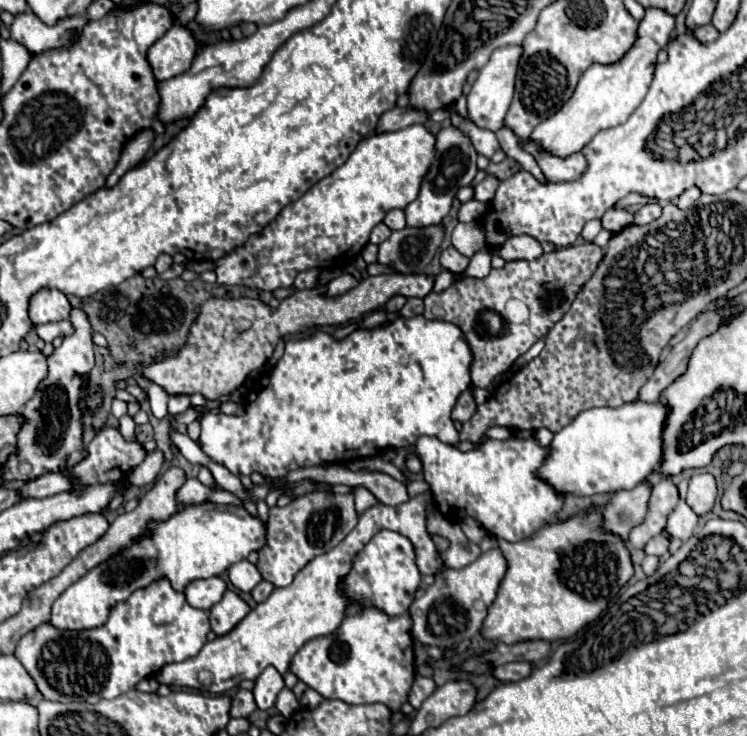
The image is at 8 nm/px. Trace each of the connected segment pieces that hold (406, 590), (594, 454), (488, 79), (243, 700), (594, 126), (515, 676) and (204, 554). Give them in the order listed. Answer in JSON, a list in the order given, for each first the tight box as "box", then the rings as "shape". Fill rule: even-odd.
[{"box":[340,531,420,615],"shape":[[[380,531],[354,559],[352,571],[340,585],[342,591],[356,601],[356,605],[374,605],[388,615],[404,613],[414,601],[414,593],[420,587],[420,571],[414,563],[412,543],[394,531]]]},{"box":[536,403,666,497],"shape":[[[624,403],[622,407],[598,407],[580,413],[570,425],[558,431],[550,443],[544,465],[536,471],[542,481],[548,481],[560,495],[590,497],[596,493],[614,493],[620,489],[634,489],[644,481],[662,461],[662,427],[666,421],[664,403]]]},{"box":[468,45,522,131],"shape":[[[508,45],[500,47],[490,55],[490,61],[480,69],[480,75],[476,83],[470,89],[468,95],[468,117],[478,127],[498,131],[504,125],[504,115],[512,103],[514,97],[514,81],[516,81],[516,69],[522,53],[522,45]]]},{"box":[230,689,256,717],"shape":[[[240,689],[232,701],[232,711],[230,715],[232,717],[248,717],[252,711],[256,709],[256,703],[254,703],[254,695],[252,691],[248,689]]]},{"box":[530,9,674,157],"shape":[[[646,9],[644,19],[638,27],[638,41],[636,45],[614,65],[592,65],[584,71],[582,79],[574,95],[564,103],[564,107],[554,113],[550,119],[542,121],[530,135],[532,141],[540,151],[552,153],[554,157],[570,157],[572,153],[580,153],[592,137],[616,125],[628,121],[632,111],[644,99],[648,85],[654,75],[656,53],[666,47],[670,33],[674,29],[674,17],[664,13],[662,9]]]},{"box":[492,661,534,681],"shape":[[[516,661],[516,663],[506,663],[502,667],[496,667],[492,673],[494,677],[498,677],[500,681],[520,681],[524,677],[530,677],[534,665],[526,663],[526,661]]]},{"box":[50,503,264,629],"shape":[[[216,503],[192,505],[176,513],[168,521],[150,523],[152,535],[140,539],[120,555],[100,563],[88,571],[80,581],[70,585],[52,605],[50,623],[58,629],[94,629],[108,621],[110,609],[126,601],[136,589],[150,585],[158,577],[168,577],[176,591],[182,591],[194,579],[208,579],[220,575],[232,563],[242,561],[248,553],[264,545],[264,525],[248,515],[242,507],[228,507]]]}]

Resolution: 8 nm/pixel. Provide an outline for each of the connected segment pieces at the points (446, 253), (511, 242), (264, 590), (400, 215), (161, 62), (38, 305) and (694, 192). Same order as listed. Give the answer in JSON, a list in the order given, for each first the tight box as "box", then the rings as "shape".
[{"box":[440,247,470,273],"shape":[[[454,247],[444,249],[442,255],[440,255],[440,265],[442,265],[442,269],[448,269],[448,271],[452,271],[452,273],[462,273],[462,271],[466,269],[468,261],[470,261],[470,259],[468,259],[466,255],[462,255],[460,251],[456,251]]]},{"box":[496,235,542,261],"shape":[[[518,235],[518,237],[510,237],[506,243],[502,243],[496,253],[506,259],[506,261],[518,261],[518,259],[536,259],[542,255],[542,247],[536,239],[528,237],[528,235]]]},{"box":[252,581,274,603],"shape":[[[260,581],[260,583],[252,589],[252,597],[254,597],[256,603],[262,603],[262,601],[266,601],[266,599],[270,597],[272,591],[274,591],[274,585],[272,585],[272,583],[268,583],[268,581]]]},{"box":[384,209,406,231],"shape":[[[392,209],[386,217],[384,217],[384,223],[396,231],[396,229],[404,229],[406,227],[406,219],[404,219],[404,211],[402,209]]]},{"box":[148,23,198,81],"shape":[[[174,23],[172,29],[168,29],[168,33],[164,33],[164,37],[148,51],[148,61],[154,69],[154,77],[164,81],[186,73],[194,61],[196,49],[198,47],[192,33],[184,25]]]},{"box":[28,289,70,325],"shape":[[[40,289],[38,293],[32,295],[28,311],[30,311],[30,321],[34,325],[62,321],[62,319],[68,319],[70,303],[66,295],[58,289]]]},{"box":[677,187,701,209],"shape":[[[692,187],[690,190],[686,190],[680,195],[677,206],[680,209],[690,209],[690,207],[694,207],[700,196],[701,191],[697,187]]]}]

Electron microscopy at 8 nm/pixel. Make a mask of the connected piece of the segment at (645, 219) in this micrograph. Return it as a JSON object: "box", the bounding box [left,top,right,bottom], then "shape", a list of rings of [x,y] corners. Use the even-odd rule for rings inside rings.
{"box":[634,203,662,225],"shape":[[[650,203],[650,205],[644,205],[634,217],[634,223],[636,225],[646,225],[646,223],[650,223],[650,221],[654,221],[658,215],[662,213],[662,207],[658,205],[658,203]]]}

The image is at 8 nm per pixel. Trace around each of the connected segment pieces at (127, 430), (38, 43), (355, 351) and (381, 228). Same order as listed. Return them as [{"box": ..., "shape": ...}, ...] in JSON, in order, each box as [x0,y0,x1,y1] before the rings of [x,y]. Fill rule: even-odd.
[{"box":[120,415,135,441],"shape":[[[124,415],[122,419],[120,419],[120,433],[127,441],[135,440],[135,427],[134,421],[132,421],[132,417],[128,417],[128,415]]]},{"box":[10,11,86,55],"shape":[[[32,11],[30,13],[18,13],[14,15],[14,23],[10,27],[10,37],[18,43],[22,43],[32,55],[38,55],[48,49],[64,47],[72,39],[78,37],[80,29],[86,25],[86,19],[82,15],[60,19],[56,25],[42,23]]]},{"box":[200,315,472,479],"shape":[[[422,315],[412,319],[398,317],[388,327],[370,331],[356,329],[344,341],[334,341],[326,333],[288,341],[276,367],[250,387],[244,399],[242,417],[228,417],[224,413],[204,415],[200,421],[202,451],[234,475],[260,471],[268,479],[278,479],[298,467],[346,463],[358,457],[374,457],[378,451],[390,447],[408,447],[422,435],[456,445],[458,431],[450,419],[450,411],[458,397],[472,387],[470,365],[472,349],[468,349],[464,333],[452,323],[430,321]]]},{"box":[370,223,390,245],"shape":[[[378,223],[374,229],[372,229],[372,235],[370,235],[370,243],[374,245],[380,245],[382,241],[386,241],[390,237],[390,229],[384,225],[384,223]]]}]

